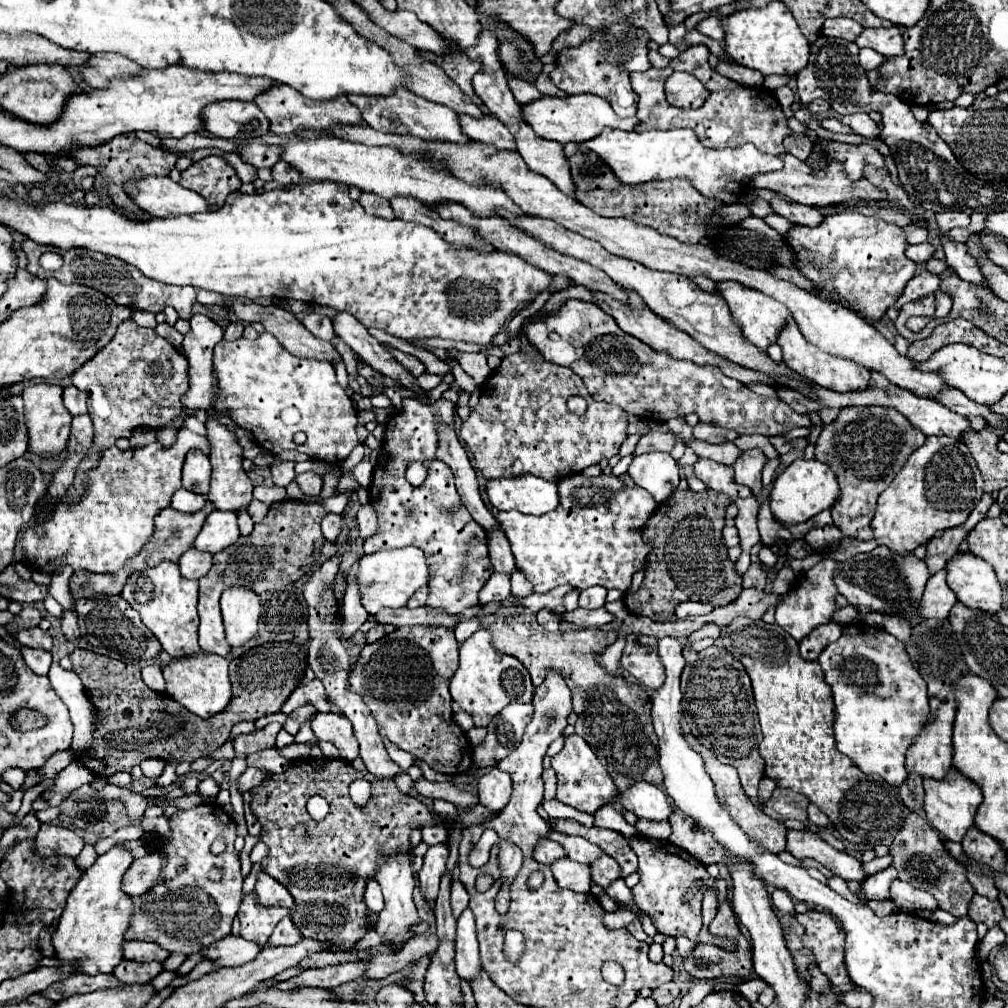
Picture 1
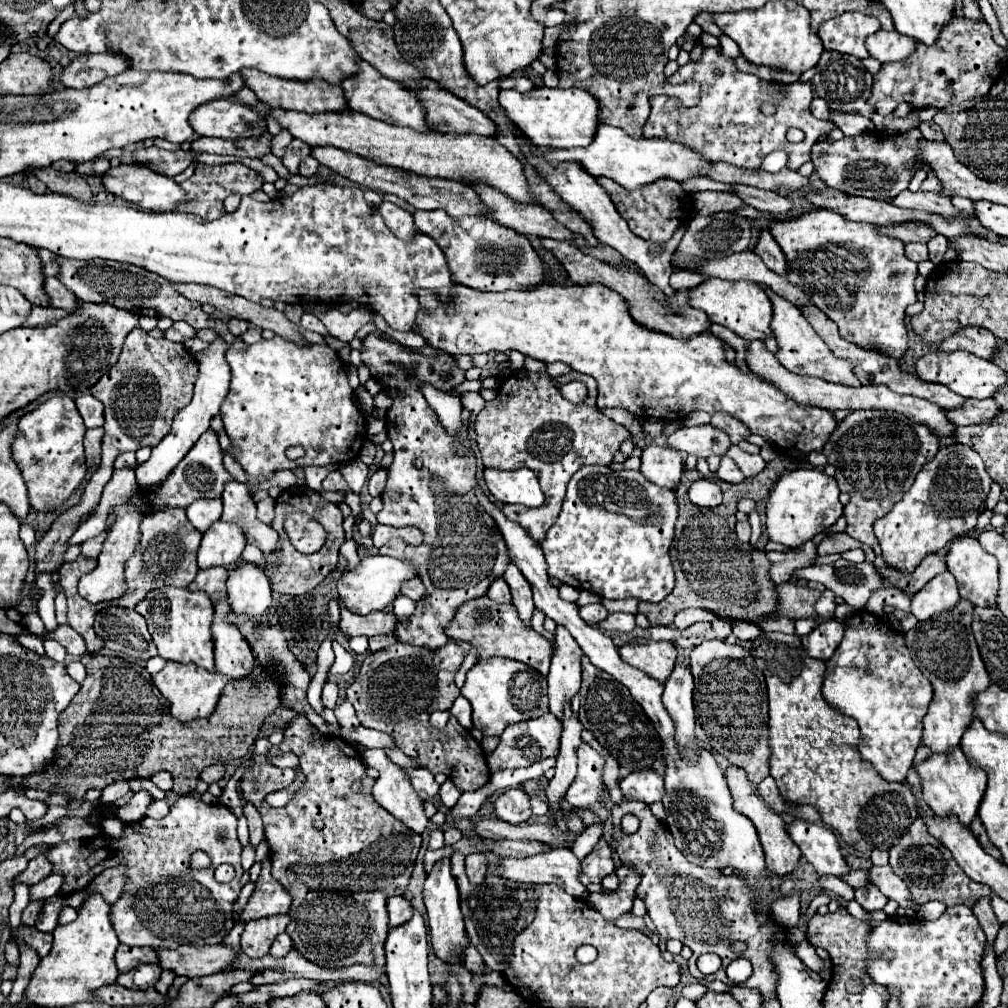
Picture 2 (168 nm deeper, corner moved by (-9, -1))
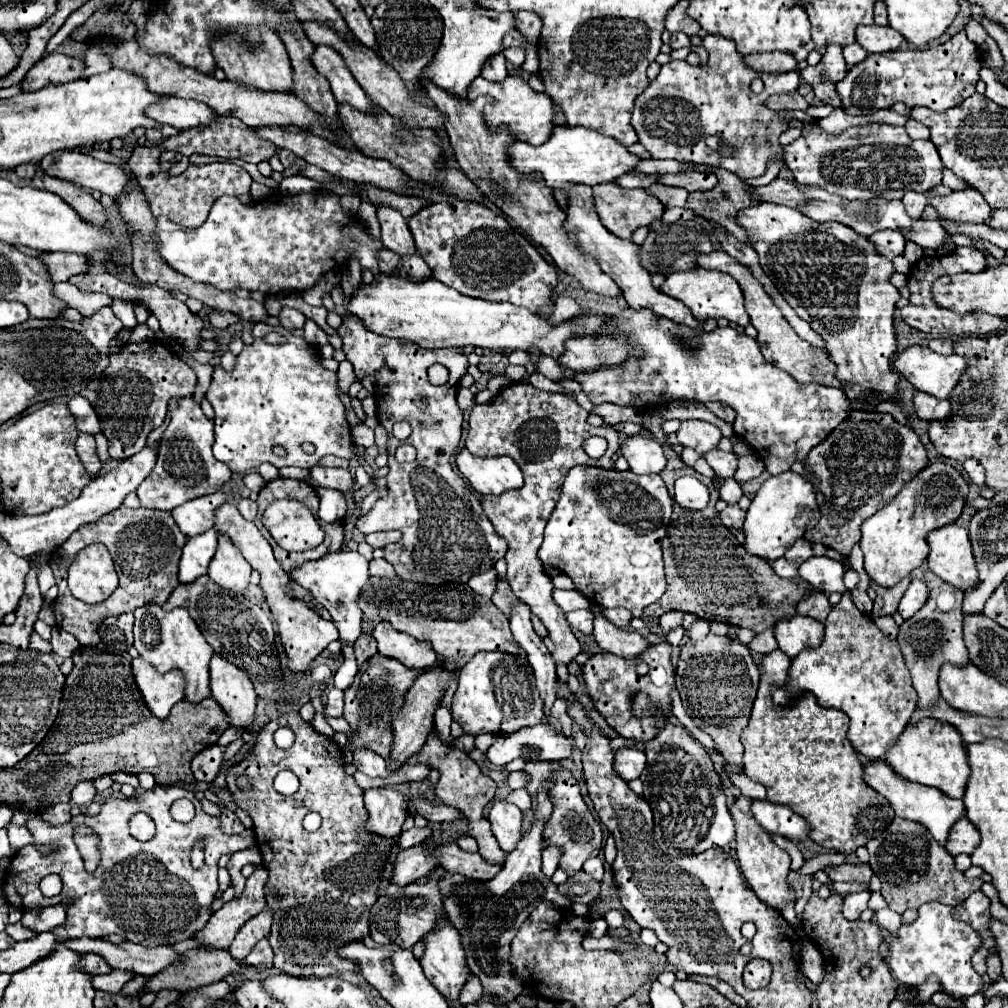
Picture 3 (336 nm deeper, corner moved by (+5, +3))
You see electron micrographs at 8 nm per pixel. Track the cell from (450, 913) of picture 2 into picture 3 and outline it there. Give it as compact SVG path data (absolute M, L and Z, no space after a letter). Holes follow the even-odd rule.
M440 921L438 929L434 929L426 939L424 939L424 955L420 959L420 965L426 973L426 977L430 979L430 983L448 999L448 1001L456 1001L464 983L470 977L466 959L464 959L464 947L460 943L460 935L456 935L456 929L448 925L448 921Z

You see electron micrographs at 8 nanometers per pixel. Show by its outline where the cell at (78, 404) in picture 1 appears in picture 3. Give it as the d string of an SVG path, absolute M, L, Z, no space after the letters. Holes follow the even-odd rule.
M76 395L70 399L68 403L74 419L76 419L76 427L78 431L82 433L90 433L90 435L96 435L100 433L100 419L96 415L96 411L92 409L92 405L88 403L88 399L84 399L82 395Z

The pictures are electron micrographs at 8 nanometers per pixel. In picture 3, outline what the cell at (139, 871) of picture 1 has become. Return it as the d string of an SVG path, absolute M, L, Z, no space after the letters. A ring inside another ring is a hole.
M54 905L48 909L40 909L40 911L24 911L22 925L26 929L32 929L34 933L44 933L62 925L64 919L66 919L66 907Z

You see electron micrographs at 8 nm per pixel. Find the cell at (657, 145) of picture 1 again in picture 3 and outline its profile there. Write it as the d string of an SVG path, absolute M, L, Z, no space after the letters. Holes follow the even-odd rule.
M554 127L548 143L540 147L516 141L512 143L512 147L508 147L508 159L512 159L512 167L522 175L540 173L550 189L568 189L576 183L590 187L608 183L632 171L634 165L640 161L636 155L630 155L628 149L616 139L604 137L598 131L586 127Z

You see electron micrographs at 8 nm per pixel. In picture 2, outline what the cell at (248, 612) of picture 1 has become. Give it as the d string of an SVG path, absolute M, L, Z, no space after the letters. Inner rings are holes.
M242 563L236 571L230 571L226 579L228 601L232 611L240 617L248 617L258 621L272 603L272 591L268 577L254 563Z

